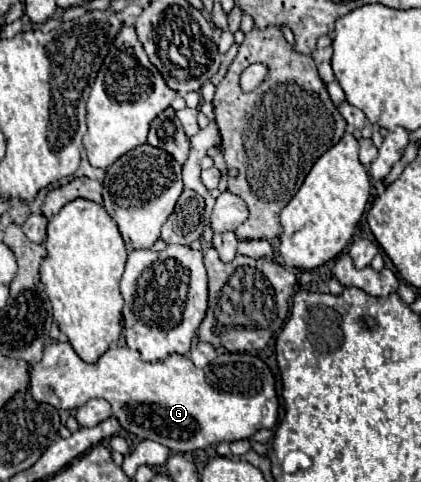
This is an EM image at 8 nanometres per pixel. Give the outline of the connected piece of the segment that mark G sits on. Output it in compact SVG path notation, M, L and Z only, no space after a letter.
M52 342L44 346L44 356L38 364L30 366L30 394L38 402L48 402L54 408L76 410L90 398L104 398L112 406L114 418L120 426L136 434L138 438L148 438L164 444L172 452L194 452L208 448L218 442L234 442L250 438L260 428L272 428L278 418L278 396L274 386L274 376L270 368L258 358L240 352L224 352L218 356L216 382L214 388L206 380L206 372L196 368L190 358L172 354L164 362L142 362L136 350L110 346L94 364L86 364L70 346L70 342Z

